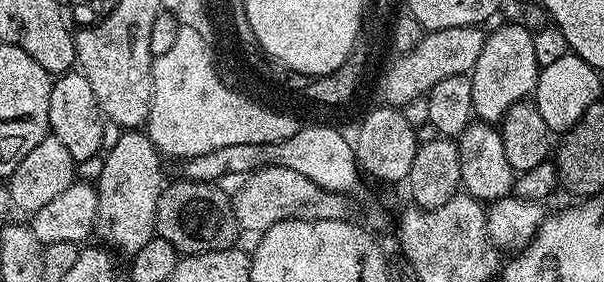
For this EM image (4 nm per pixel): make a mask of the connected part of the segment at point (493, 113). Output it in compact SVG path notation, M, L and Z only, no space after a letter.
M500 25L485 36L482 55L478 55L478 63L474 63L470 74L474 91L472 111L479 120L499 123L510 107L535 94L542 67L534 55L532 34L533 30L524 25Z

